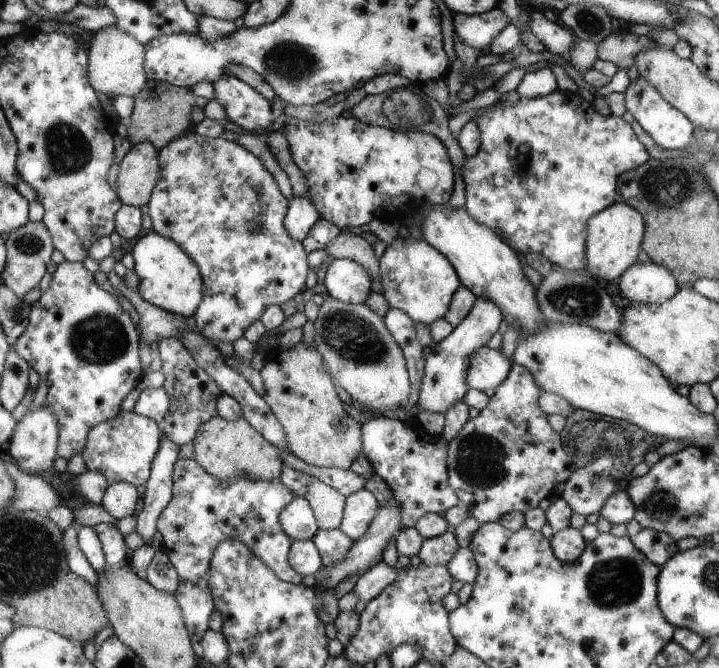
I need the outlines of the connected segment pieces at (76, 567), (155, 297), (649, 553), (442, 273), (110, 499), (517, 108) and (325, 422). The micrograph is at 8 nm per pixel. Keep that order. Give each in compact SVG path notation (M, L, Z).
M73 521L72 524L61 533L67 564L70 566L72 573L75 573L78 577L83 577L84 580L90 582L91 585L96 586L99 582L99 574L90 567L88 560L78 547L77 535L80 528L81 525Z
M148 233L136 242L131 254L135 263L133 272L140 280L139 294L143 300L183 318L195 314L203 300L202 274L178 244L159 233Z
M641 529L635 536L631 537L634 546L647 557L651 564L660 568L668 563L668 560L676 554L677 541L673 540L667 533L660 533L653 529Z
M403 233L386 247L379 261L382 295L389 309L400 310L416 325L428 327L446 317L454 292L462 282L454 266L438 249Z
M121 482L110 483L101 506L114 519L134 515L138 500L138 490L132 484Z
M560 89L547 96L520 97L516 104L498 104L496 102L491 107L482 110L480 116L476 116L472 120L479 126L479 136L482 138L482 143L479 152L475 156L466 157L461 167L462 180L466 191L466 204L463 208L468 212L468 215L473 220L478 221L480 225L490 228L502 241L515 249L516 254L523 260L526 260L527 255L540 254L544 256L544 259L550 260L552 265L556 264L564 270L584 272L587 267L587 221L593 215L611 207L618 200L618 178L624 172L636 169L651 160L648 152L644 150L642 142L632 132L630 124L624 122L622 117L598 114L592 103L580 98L579 92L572 94L572 92L561 91Z
M298 342L290 352L282 352L260 370L264 382L263 400L268 404L274 417L285 431L287 450L299 460L314 467L327 467L349 470L352 462L363 452L363 434L360 434L360 424L348 416L344 404L340 402L334 382L324 370L323 356L318 348Z

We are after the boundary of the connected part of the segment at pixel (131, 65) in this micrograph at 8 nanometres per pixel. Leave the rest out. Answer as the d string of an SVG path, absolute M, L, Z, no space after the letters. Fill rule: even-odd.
M112 26L97 31L89 43L89 49L88 78L92 88L100 94L106 95L111 101L120 96L134 99L147 87L147 74L143 68L146 48L122 29Z

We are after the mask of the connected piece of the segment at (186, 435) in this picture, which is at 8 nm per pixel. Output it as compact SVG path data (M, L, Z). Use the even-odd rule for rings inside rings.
M159 339L155 356L162 361L161 372L165 379L162 387L171 403L166 417L160 422L163 437L180 447L192 444L199 428L218 414L217 404L224 396L223 390L219 388L218 382L195 362L195 358L188 353L180 339Z

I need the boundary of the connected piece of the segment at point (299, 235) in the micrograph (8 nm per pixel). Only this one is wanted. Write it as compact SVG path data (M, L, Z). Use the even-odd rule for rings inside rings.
M294 196L286 215L285 230L293 240L302 243L320 219L321 215L308 198Z

